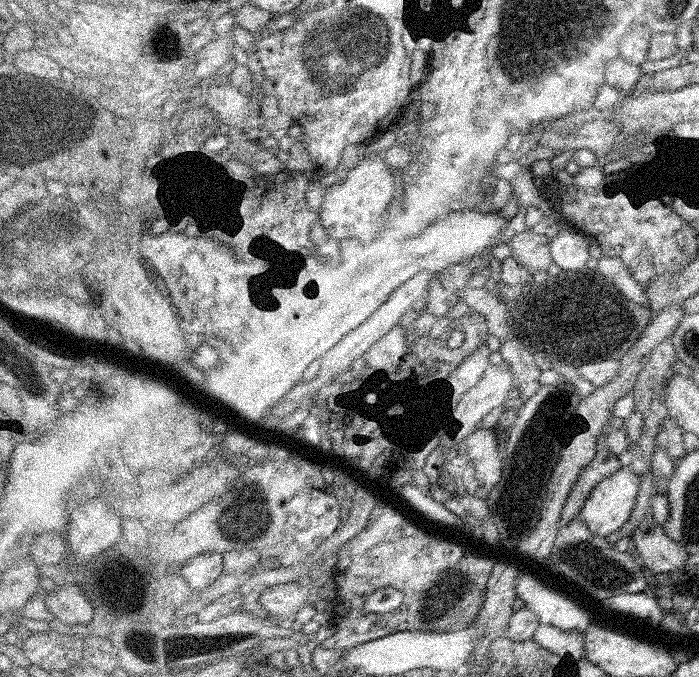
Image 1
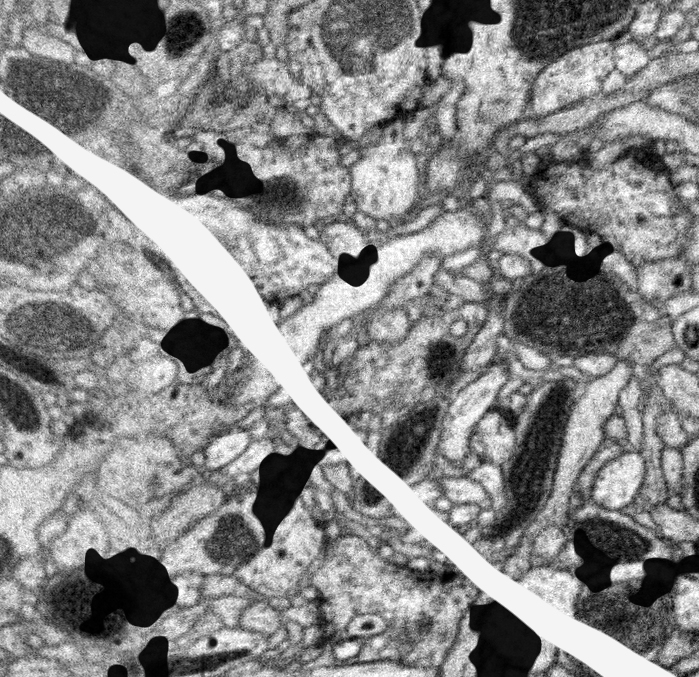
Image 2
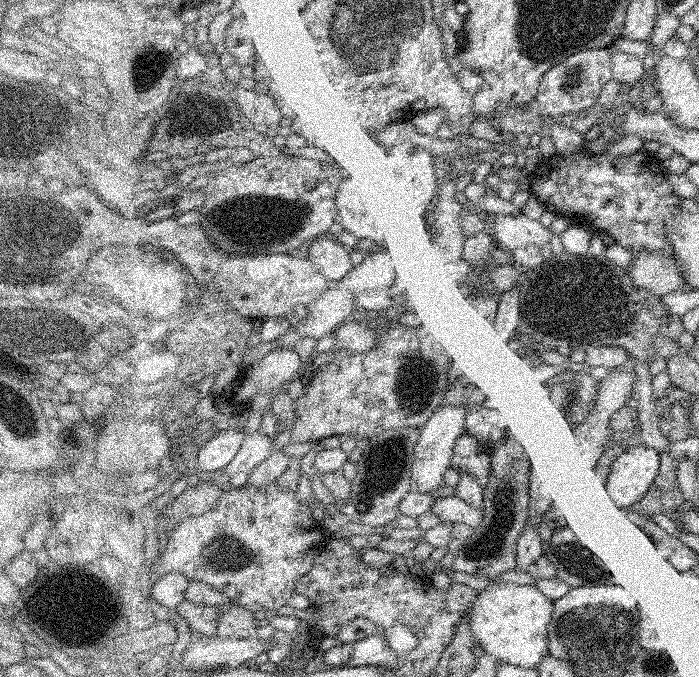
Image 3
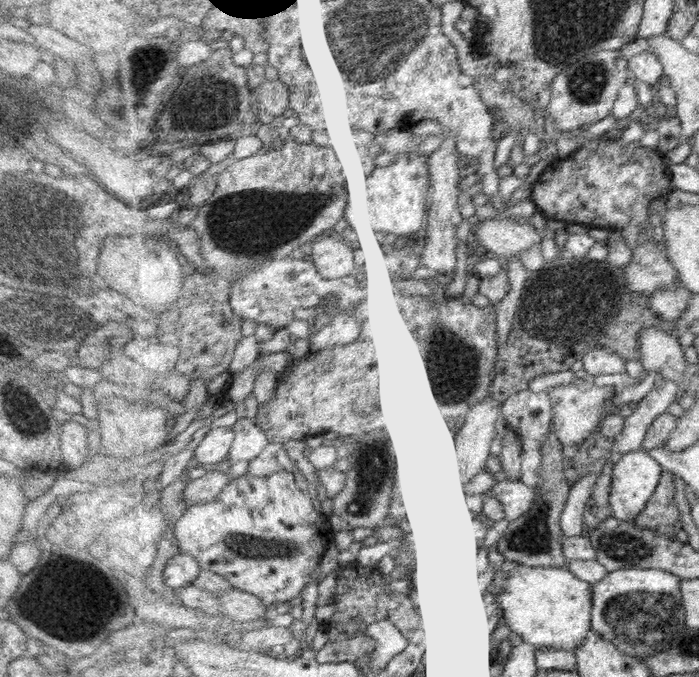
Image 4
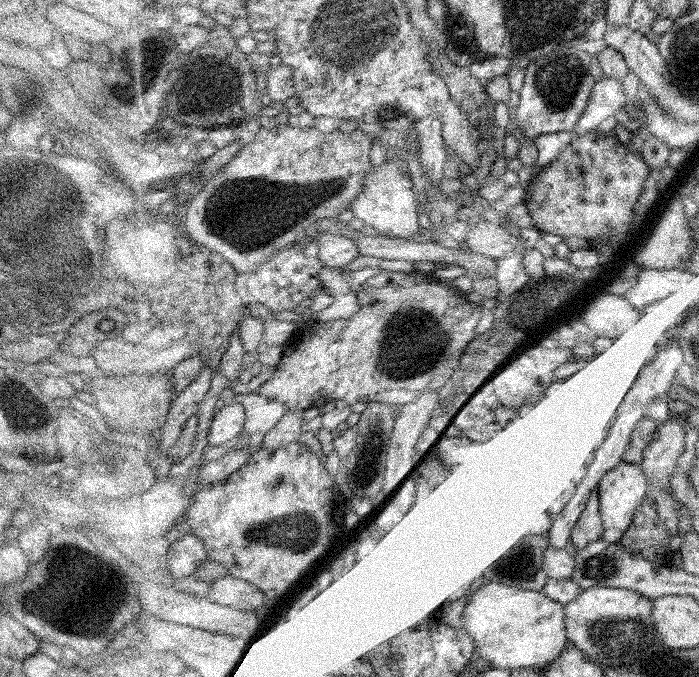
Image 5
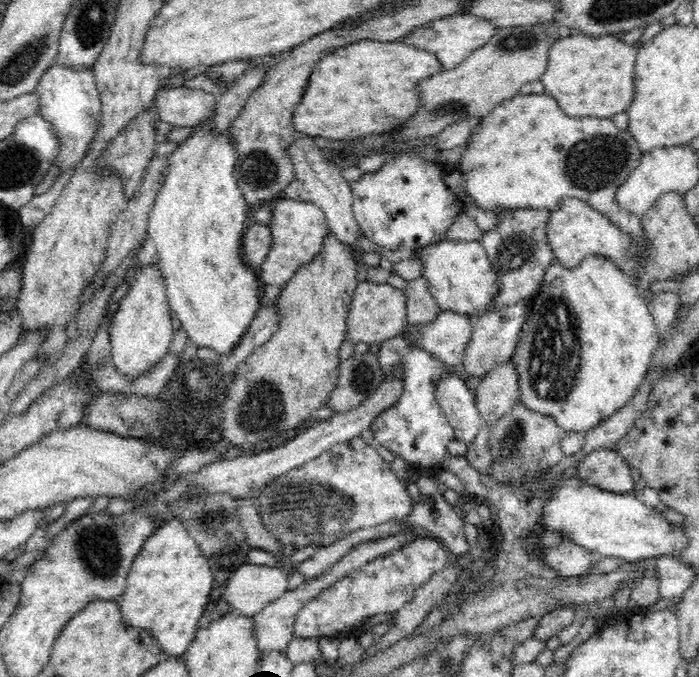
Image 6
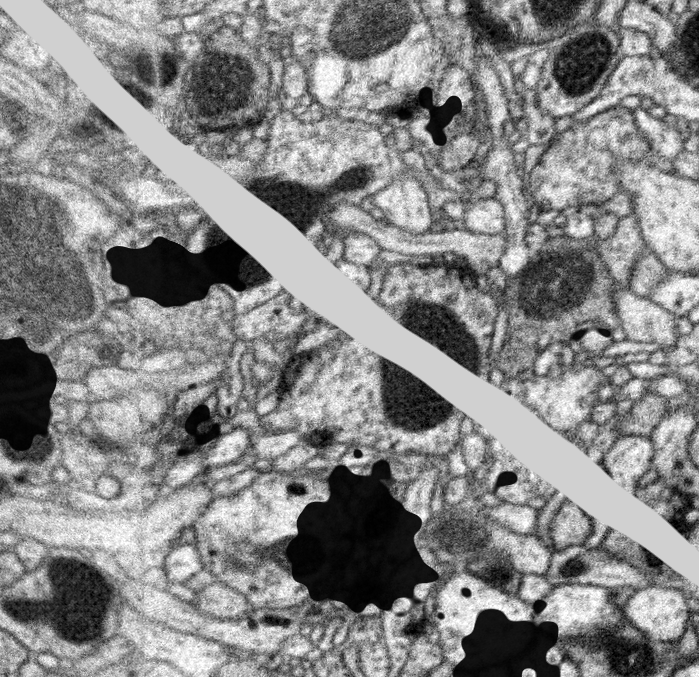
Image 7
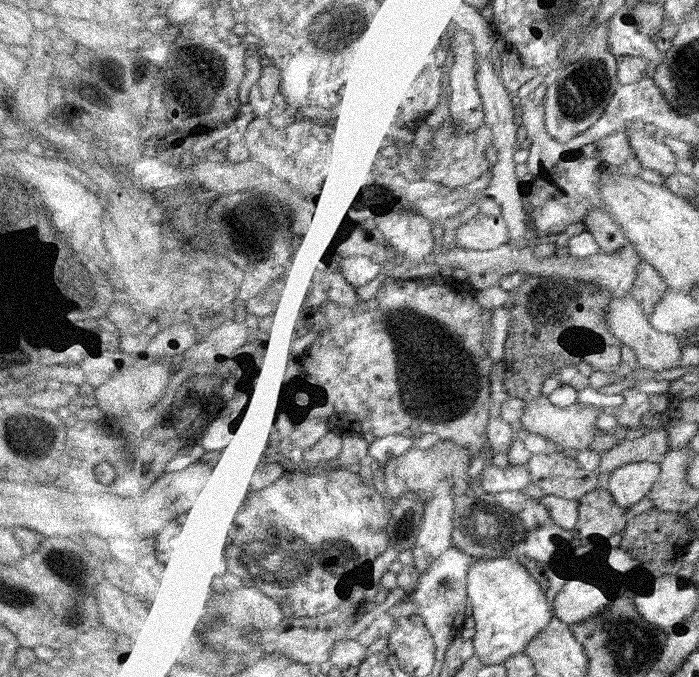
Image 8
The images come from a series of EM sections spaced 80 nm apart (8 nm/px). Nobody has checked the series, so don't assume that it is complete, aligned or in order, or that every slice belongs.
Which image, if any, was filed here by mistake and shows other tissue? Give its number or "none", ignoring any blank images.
6

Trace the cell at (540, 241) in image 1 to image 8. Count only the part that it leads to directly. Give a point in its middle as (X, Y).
(484, 232)

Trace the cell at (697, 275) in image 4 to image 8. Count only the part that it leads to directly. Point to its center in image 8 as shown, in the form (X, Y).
(673, 236)

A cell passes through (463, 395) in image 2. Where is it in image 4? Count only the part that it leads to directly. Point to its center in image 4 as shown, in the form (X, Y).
(473, 446)

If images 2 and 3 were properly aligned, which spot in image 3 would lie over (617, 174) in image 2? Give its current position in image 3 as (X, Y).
(618, 177)

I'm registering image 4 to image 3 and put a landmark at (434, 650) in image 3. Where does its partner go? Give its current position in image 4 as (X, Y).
(416, 650)

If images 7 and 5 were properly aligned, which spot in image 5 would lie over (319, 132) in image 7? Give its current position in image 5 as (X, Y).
(303, 135)

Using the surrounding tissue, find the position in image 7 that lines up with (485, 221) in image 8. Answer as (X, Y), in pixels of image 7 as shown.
(484, 201)

